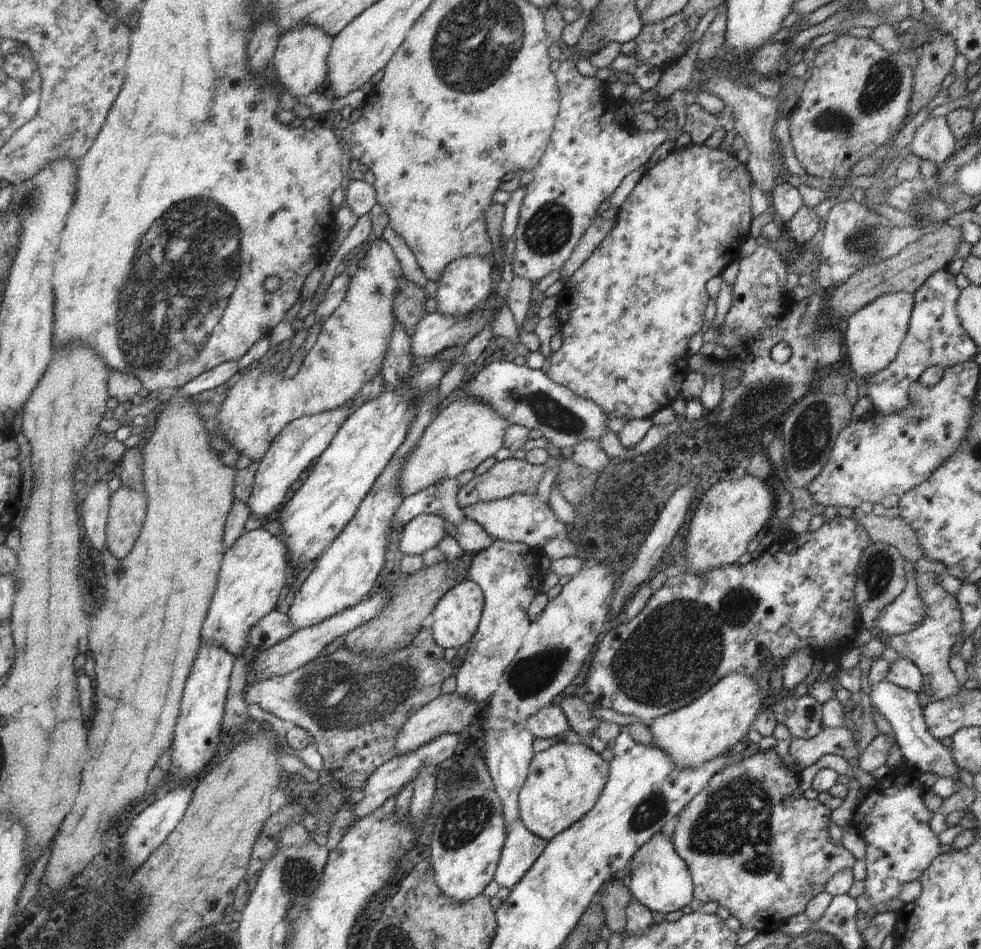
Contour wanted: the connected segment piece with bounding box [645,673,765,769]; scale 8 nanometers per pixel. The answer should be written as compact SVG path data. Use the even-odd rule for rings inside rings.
M730 673L689 705L645 725L651 732L654 746L667 754L672 764L679 769L697 769L745 743L764 707L756 681L743 673Z

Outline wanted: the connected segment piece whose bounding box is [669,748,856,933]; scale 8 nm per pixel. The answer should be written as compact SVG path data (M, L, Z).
M772 749L753 750L746 753L746 757L737 764L720 774L712 776L702 792L699 792L676 816L669 831L673 847L678 856L687 864L693 882L693 893L702 902L716 902L718 906L723 906L730 912L731 916L737 918L742 925L742 929L752 929L756 933L774 932L788 922L790 917L804 913L808 902L817 894L825 890L826 883L832 875L845 868L852 868L855 858L852 853L843 845L835 844L828 826L830 826L830 811L818 799L805 799L800 790L799 774L792 774L782 764L778 753Z

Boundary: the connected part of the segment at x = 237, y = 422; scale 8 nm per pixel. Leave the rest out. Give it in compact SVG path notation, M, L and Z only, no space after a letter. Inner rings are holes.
M382 238L376 239L370 249L358 260L356 272L349 278L348 290L342 304L323 322L316 343L306 353L293 378L283 378L284 374L281 376L276 374L276 366L270 366L266 358L243 370L242 378L237 378L234 385L227 390L218 415L221 435L233 444L239 456L246 454L254 462L259 463L273 438L276 438L287 424L300 417L325 413L342 407L350 401L361 400L374 375L383 365L395 326L393 298L397 293L399 280L403 276L400 263L390 245Z

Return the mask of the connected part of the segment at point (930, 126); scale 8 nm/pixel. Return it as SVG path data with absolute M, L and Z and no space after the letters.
M945 117L928 118L916 131L911 144L912 152L921 159L943 165L956 150L956 139Z

